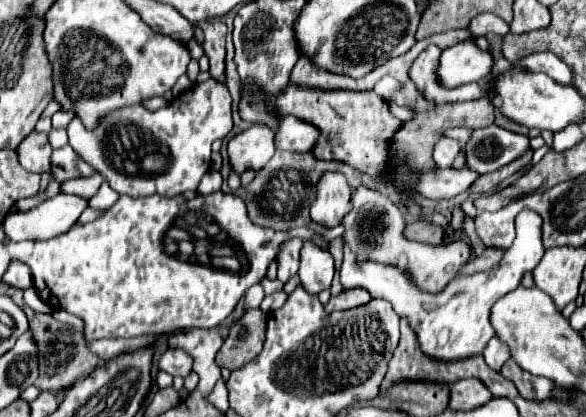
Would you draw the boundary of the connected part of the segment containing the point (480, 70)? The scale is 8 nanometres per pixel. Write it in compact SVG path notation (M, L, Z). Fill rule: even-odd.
M473 39L469 43L457 43L443 51L437 75L445 87L457 87L471 81L481 81L491 73L493 55L475 45Z

